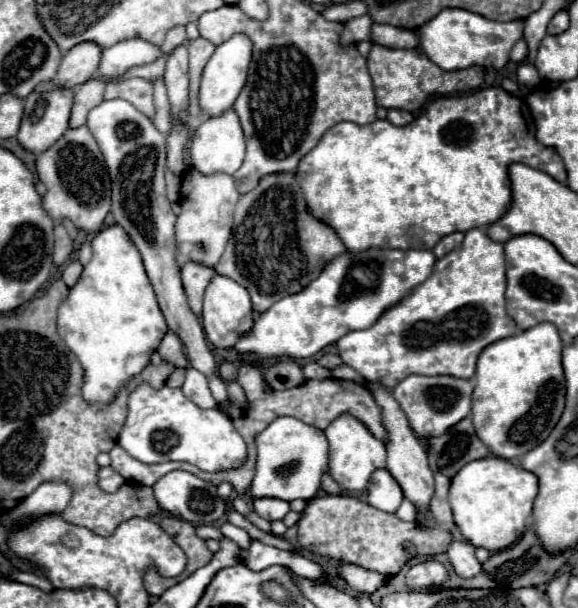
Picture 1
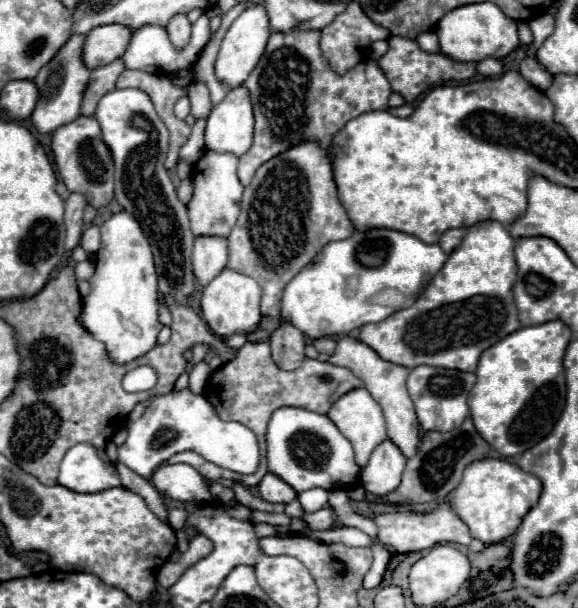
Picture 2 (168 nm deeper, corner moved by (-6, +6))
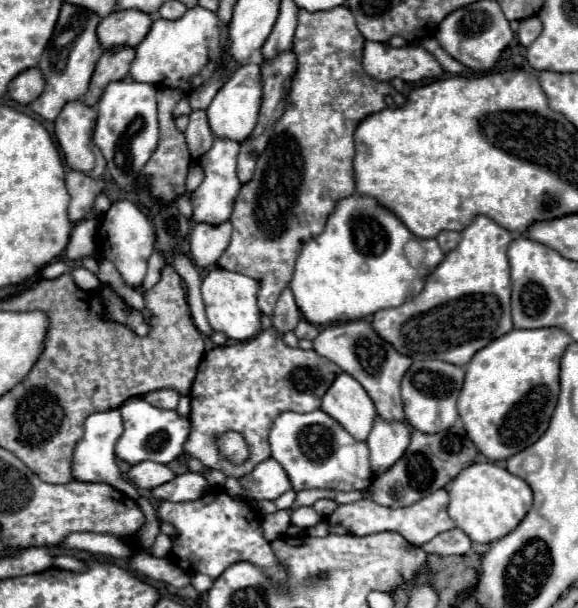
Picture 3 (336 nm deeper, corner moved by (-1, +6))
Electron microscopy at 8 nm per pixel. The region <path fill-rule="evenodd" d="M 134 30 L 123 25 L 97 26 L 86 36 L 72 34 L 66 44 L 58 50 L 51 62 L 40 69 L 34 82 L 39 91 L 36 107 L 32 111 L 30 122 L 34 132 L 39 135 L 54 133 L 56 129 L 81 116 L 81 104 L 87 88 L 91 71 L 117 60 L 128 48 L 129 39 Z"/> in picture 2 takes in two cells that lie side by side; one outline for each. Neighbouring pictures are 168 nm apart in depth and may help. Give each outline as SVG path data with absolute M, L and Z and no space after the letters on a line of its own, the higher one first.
M123 25L97 26L85 36L83 61L86 66L92 71L120 58L134 32Z
M72 34L51 62L44 65L34 78L39 98L37 98L36 107L32 111L30 122L33 124L36 134L53 134L60 126L69 124L81 116L82 99L91 75L90 68L83 61L84 41L85 36Z

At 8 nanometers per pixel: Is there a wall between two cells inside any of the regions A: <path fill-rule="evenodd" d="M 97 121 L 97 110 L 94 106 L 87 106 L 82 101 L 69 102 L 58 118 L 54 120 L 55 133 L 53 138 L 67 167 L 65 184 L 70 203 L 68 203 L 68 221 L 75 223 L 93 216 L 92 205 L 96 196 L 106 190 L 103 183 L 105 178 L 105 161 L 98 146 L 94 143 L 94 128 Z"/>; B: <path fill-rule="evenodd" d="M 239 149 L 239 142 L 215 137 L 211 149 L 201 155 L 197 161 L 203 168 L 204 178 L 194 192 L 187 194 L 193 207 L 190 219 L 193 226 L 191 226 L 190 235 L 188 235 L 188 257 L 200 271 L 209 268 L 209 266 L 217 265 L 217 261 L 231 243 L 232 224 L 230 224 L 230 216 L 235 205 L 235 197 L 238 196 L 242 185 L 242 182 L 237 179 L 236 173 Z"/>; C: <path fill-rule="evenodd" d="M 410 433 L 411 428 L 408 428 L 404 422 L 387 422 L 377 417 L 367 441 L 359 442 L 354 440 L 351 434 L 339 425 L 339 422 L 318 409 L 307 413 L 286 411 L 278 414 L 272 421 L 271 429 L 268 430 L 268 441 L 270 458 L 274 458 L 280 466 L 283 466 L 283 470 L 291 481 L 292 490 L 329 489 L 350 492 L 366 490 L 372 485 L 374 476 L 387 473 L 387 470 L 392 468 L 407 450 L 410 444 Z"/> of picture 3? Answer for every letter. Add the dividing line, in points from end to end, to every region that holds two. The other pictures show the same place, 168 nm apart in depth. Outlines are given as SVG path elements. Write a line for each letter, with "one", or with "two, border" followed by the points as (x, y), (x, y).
A: two, border (67, 168), (75, 169), (93, 178), (104, 177)
B: two, border (229, 221), (216, 225), (203, 222), (193, 225)
C: two, border (366, 442), (367, 460), (370, 470), (374, 475)

